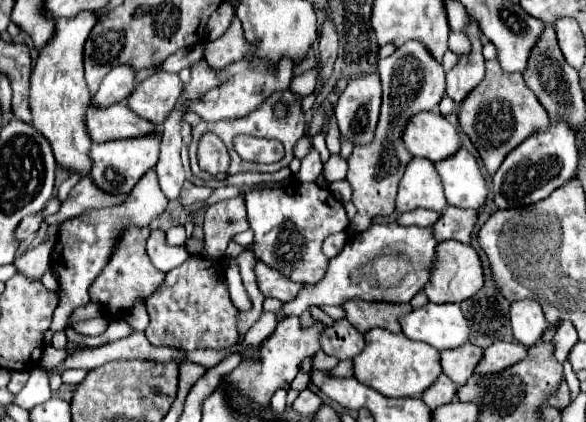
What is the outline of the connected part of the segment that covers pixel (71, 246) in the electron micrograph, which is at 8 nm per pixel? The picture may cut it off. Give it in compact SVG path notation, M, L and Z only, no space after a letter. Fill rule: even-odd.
M149 169L149 173L145 173L139 179L139 185L135 185L135 189L129 193L129 199L123 205L105 207L105 209L87 209L81 215L63 221L55 249L51 253L51 269L53 273L59 275L59 291L57 291L59 305L53 313L51 331L65 329L73 309L89 303L87 289L95 281L103 265L107 263L121 229L125 229L127 225L149 225L151 219L161 215L165 207L167 207L167 197L159 189L157 173ZM55 255L57 255L57 265L55 265Z

